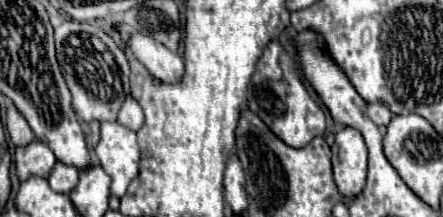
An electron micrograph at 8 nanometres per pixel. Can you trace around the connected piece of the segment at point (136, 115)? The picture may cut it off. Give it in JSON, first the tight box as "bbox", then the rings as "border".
{"bbox":[118,96,144,132],"border":[[[130,96],[126,98],[126,104],[130,104],[130,110],[128,110],[128,114],[124,114],[124,116],[120,114],[118,122],[136,132],[136,130],[140,130],[142,124],[144,124],[144,112],[140,110],[140,104],[138,104],[134,98],[130,98]]]}

